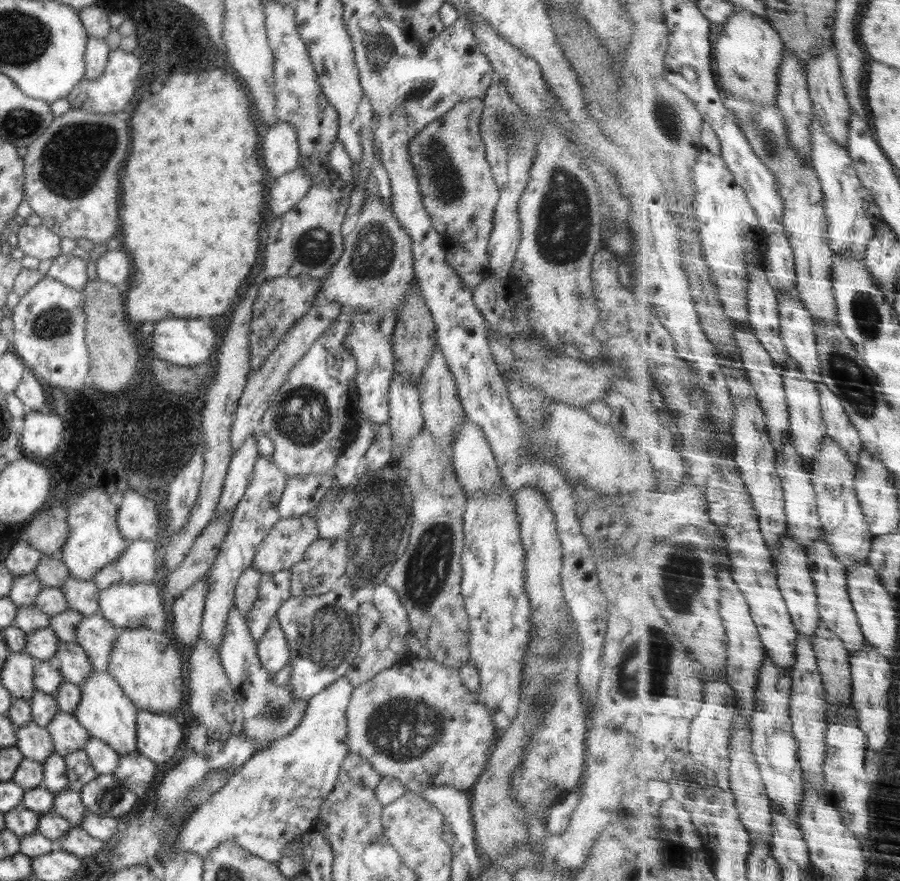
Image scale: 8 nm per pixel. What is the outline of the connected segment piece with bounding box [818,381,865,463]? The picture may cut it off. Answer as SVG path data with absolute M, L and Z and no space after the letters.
M825 381L818 382L818 386L822 393L823 413L828 425L827 434L840 444L852 460L858 463L865 450L860 429L847 413L839 393L834 392Z

